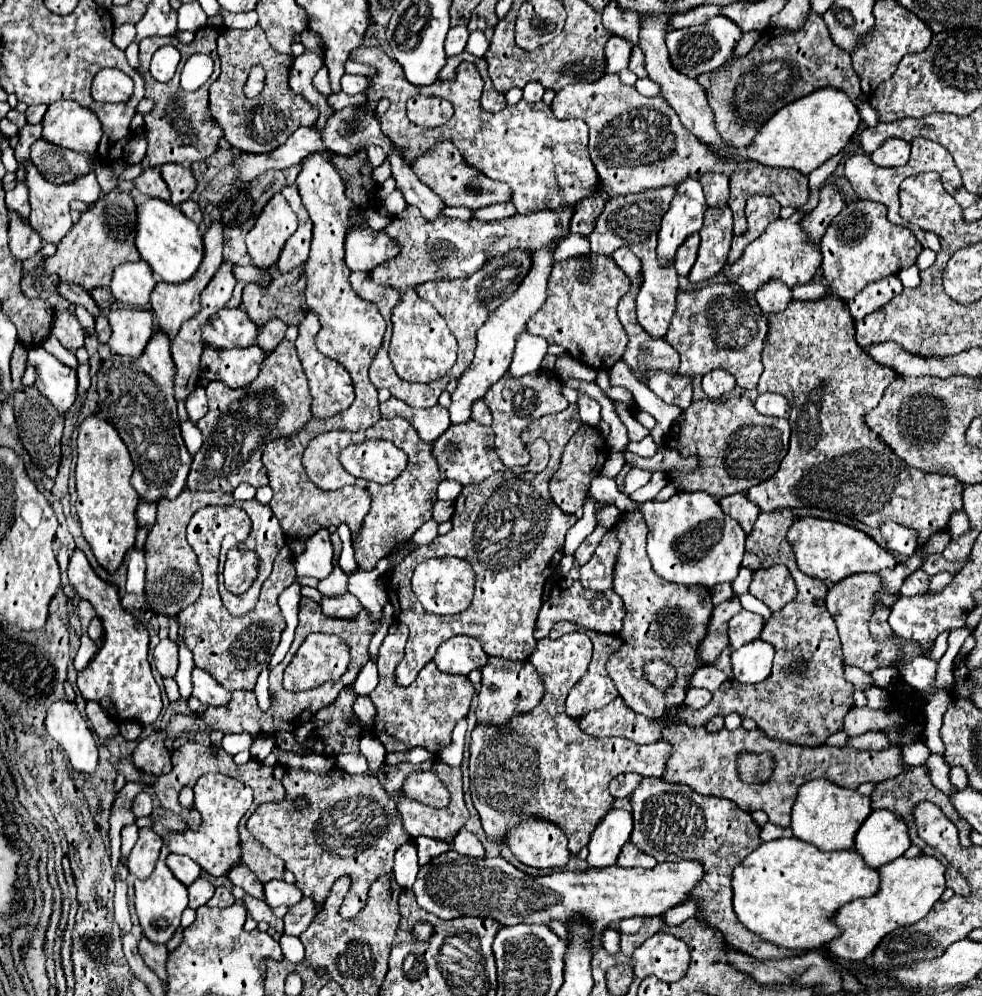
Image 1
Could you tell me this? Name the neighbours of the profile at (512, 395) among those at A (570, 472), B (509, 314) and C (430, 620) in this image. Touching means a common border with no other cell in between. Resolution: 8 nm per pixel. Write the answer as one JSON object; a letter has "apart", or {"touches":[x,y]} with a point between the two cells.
{"A":"apart","B":{"touches":[492,384]},"C":{"touches":[537,419]}}

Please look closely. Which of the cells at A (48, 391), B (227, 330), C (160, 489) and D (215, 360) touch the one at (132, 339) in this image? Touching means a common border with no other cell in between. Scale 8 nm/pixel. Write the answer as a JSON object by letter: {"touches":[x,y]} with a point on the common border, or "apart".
{"A":"apart","B":"apart","C":{"touches":[142,350]},"D":"apart"}

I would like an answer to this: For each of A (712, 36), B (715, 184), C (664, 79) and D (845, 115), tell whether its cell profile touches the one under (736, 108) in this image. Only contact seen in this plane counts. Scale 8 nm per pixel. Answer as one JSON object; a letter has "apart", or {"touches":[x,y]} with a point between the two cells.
{"A":{"touches":[707,71]},"B":"apart","C":{"touches":[713,116]},"D":{"touches":[798,99]}}

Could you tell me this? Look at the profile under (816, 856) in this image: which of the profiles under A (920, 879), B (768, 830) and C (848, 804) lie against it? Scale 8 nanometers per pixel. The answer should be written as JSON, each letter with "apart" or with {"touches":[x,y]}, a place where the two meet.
{"A":{"touches":[851,901]},"B":{"touches":[775,838]},"C":{"touches":[816,846]}}

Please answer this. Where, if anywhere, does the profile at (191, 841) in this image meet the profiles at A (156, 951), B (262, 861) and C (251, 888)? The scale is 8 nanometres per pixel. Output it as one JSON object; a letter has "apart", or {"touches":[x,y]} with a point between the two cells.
{"A":"apart","B":{"touches":[239,836]},"C":{"touches":[232,867]}}

